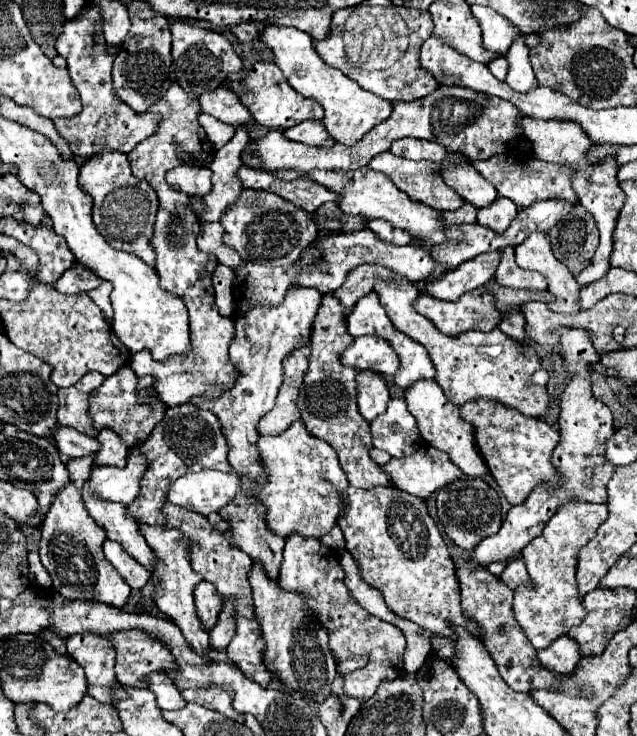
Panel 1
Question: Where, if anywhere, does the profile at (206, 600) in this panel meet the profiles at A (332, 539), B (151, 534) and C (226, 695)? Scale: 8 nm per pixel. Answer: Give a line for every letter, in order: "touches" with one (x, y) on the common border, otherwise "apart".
A: apart
B: touches (196, 607)
C: apart

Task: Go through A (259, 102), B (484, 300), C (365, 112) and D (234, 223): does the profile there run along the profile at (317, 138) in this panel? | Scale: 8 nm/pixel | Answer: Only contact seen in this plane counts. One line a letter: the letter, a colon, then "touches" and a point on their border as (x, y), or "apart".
A: touches (301, 122)
B: apart
C: touches (325, 128)
D: apart

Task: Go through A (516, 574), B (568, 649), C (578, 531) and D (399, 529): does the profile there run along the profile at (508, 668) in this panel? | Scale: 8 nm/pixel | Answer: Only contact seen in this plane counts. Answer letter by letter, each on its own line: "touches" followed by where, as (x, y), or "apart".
A: touches (506, 584)
B: touches (545, 667)
C: touches (520, 625)
D: touches (461, 604)

